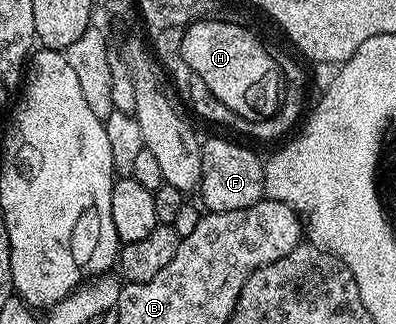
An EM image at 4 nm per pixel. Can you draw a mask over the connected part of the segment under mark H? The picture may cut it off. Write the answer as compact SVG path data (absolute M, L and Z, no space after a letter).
M221 19L196 20L185 29L181 53L187 66L191 66L194 77L202 80L227 110L235 110L235 114L248 120L274 116L283 103L283 80L281 84L276 58L251 29Z

